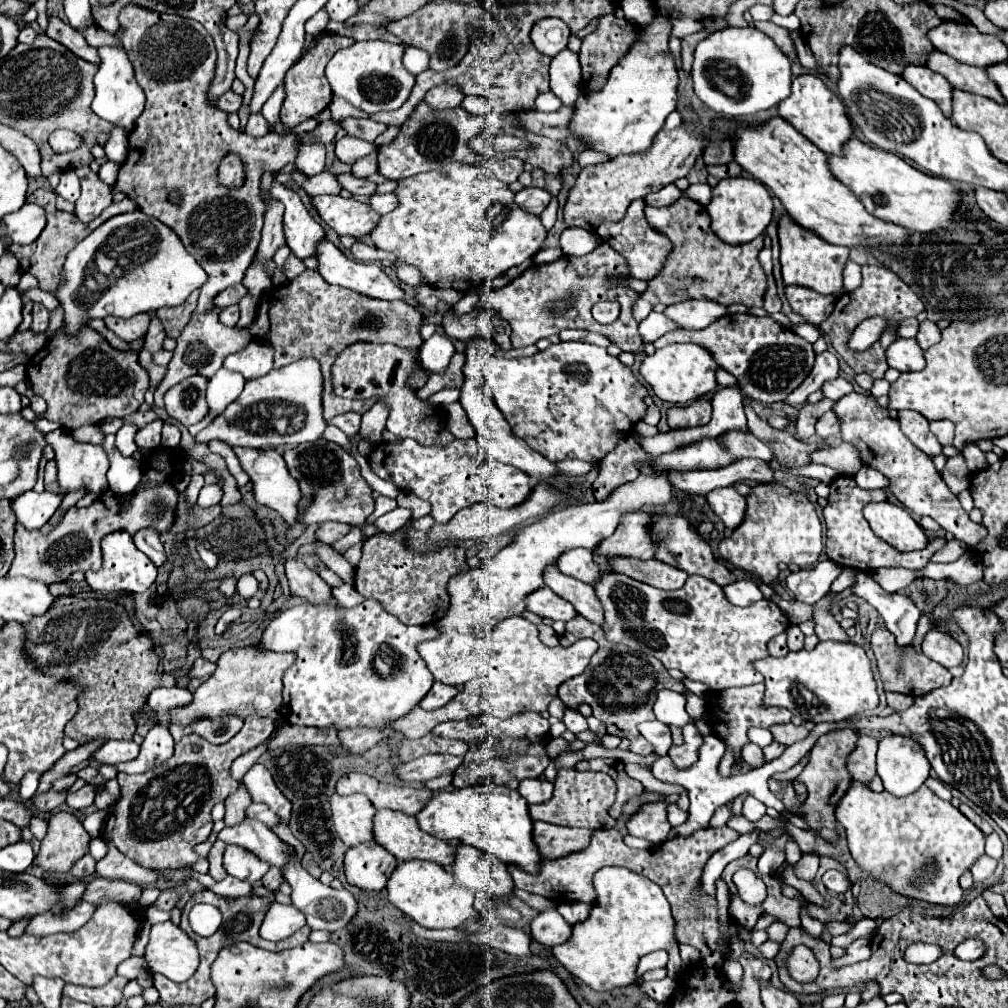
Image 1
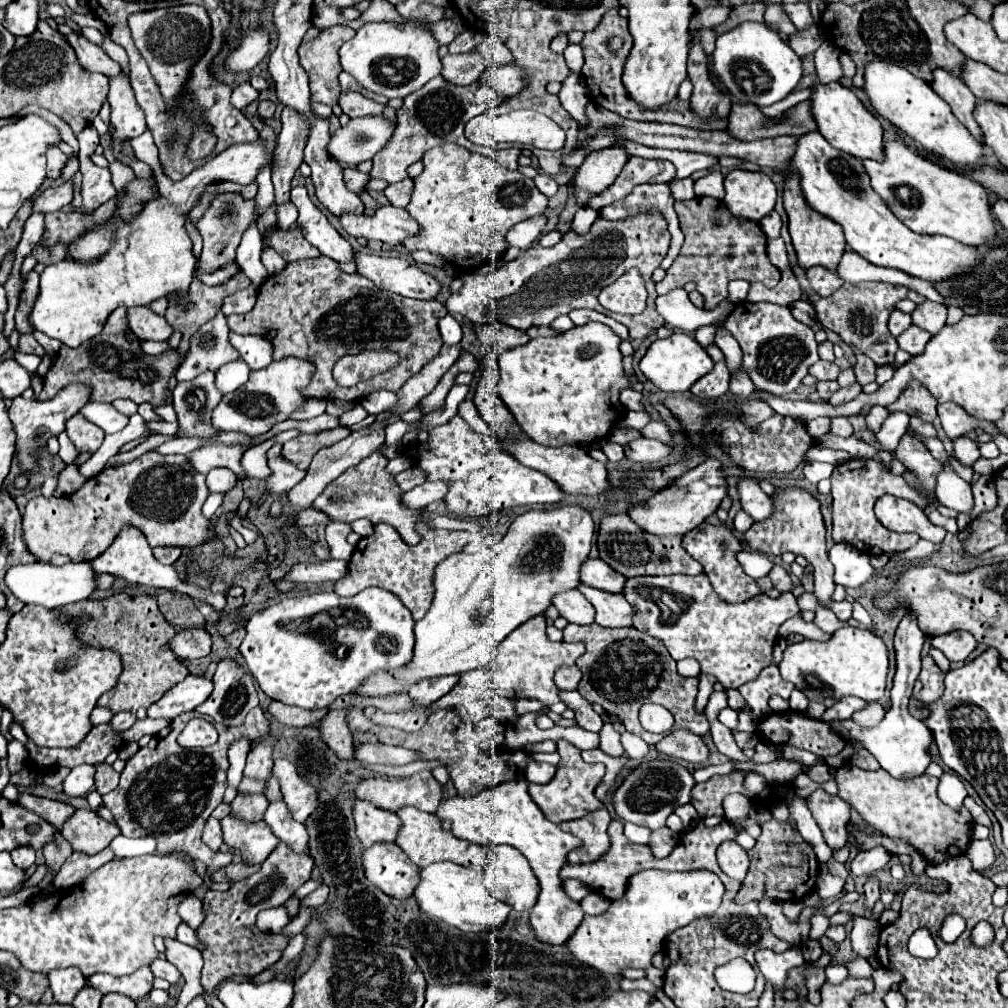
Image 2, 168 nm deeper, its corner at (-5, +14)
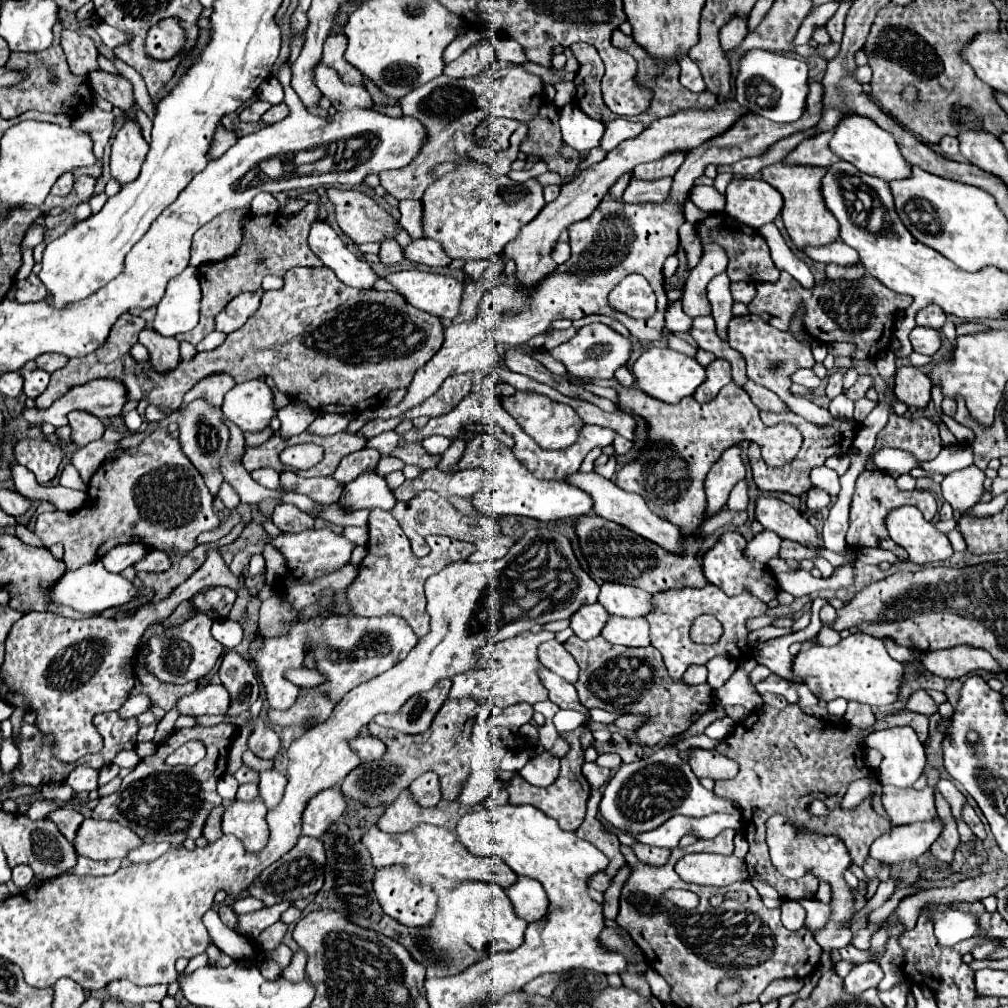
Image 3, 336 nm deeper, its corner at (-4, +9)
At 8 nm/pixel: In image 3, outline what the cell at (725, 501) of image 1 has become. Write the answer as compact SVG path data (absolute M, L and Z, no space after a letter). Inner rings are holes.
M757 497L755 519L765 529L775 531L781 539L791 539L807 547L823 547L815 527L811 527L811 523L797 509L775 497Z

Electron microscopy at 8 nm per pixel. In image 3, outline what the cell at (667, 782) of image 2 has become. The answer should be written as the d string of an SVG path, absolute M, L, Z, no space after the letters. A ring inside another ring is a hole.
M665 745L657 753L649 757L641 757L641 761L621 765L603 791L599 811L609 825L639 835L657 829L673 815L705 817L717 811L739 813L739 805L717 797L713 791L703 789L695 773L691 771L689 763L681 759L681 749L677 749L677 745Z

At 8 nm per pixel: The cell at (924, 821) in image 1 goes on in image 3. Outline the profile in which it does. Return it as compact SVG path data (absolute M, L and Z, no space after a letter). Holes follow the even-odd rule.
M885 785L881 803L889 815L891 825L933 821L937 817L933 787L925 787L925 789L917 791L913 787L897 789L893 785Z

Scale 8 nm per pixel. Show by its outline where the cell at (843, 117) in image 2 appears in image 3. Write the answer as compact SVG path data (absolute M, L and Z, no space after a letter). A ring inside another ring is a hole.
M851 113L849 117L841 119L841 125L837 125L837 129L829 141L829 147L839 159L853 163L861 173L875 175L883 181L909 177L911 163L907 163L903 159L903 155L899 153L895 139L887 131L879 129L879 125L875 121L869 121L867 117L859 117L855 113Z

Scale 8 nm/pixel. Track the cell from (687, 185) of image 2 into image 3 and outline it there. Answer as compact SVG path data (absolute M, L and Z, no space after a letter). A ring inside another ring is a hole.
M689 197L685 199L683 209L685 209L685 221L689 221L689 223L691 223L691 221L701 221L701 219L705 217L705 213L703 213L701 209L697 209Z

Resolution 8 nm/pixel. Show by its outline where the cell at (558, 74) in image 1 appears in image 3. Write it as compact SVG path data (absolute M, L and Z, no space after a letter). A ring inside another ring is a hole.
M567 103L565 107L561 107L559 111L561 119L561 133L563 133L563 141L577 149L577 151L589 151L593 147L599 147L601 135L605 131L605 125L601 121L595 121L591 117L587 117L585 113L581 113L581 109L577 109L577 105Z

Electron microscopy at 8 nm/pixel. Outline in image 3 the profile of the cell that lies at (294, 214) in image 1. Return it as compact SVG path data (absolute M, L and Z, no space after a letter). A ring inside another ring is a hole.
M313 221L309 231L309 247L329 269L333 269L341 281L345 281L345 285L371 289L377 281L377 275L369 263L353 255L339 239L339 235L323 221Z

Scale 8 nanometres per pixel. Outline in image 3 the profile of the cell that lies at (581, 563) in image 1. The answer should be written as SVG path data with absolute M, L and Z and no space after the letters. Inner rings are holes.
M603 583L599 603L613 615L643 617L651 611L651 595L633 585Z

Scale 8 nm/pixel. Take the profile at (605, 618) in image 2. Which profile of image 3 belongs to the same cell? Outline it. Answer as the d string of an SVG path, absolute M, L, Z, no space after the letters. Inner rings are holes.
M609 615L609 621L605 623L601 635L609 643L617 643L617 645L631 645L631 647L649 645L649 625L643 617Z

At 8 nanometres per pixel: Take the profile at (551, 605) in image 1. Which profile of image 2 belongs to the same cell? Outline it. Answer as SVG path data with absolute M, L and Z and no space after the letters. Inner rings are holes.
M570 590L554 596L554 606L558 608L560 616L572 624L586 626L594 622L594 606L578 590Z

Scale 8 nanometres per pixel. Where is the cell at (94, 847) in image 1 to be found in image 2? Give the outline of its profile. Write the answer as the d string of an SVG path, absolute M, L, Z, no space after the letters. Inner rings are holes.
M116 836L114 842L110 844L114 854L118 858L134 858L134 856L144 856L144 854L154 854L156 852L156 840L152 836L146 838L126 838L126 836Z

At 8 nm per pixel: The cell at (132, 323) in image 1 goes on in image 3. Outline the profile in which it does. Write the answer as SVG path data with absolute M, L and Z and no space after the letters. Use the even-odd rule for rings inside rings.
M145 327L139 333L139 343L149 349L149 361L157 371L169 371L177 367L179 359L179 341L175 337L159 335L155 329Z

